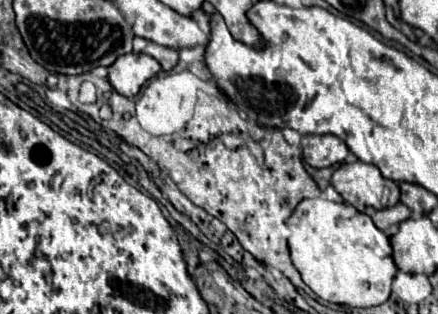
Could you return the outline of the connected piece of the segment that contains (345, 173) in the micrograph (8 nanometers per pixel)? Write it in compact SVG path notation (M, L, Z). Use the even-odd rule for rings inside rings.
M362 161L342 163L332 175L332 185L346 203L360 211L364 207L386 209L400 201L398 183L384 179L376 165Z

